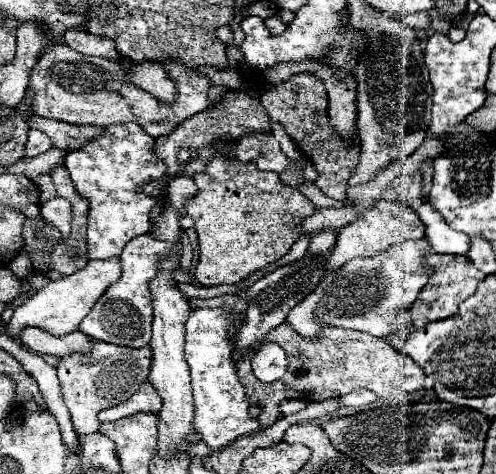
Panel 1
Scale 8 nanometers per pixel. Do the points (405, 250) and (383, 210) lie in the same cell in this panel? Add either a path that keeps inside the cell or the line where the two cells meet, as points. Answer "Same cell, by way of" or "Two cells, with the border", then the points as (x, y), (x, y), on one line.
Two cells, with the border (327, 272), (339, 269), (350, 259), (354, 259), (354, 257), (377, 255), (394, 243), (403, 240), (423, 240)

